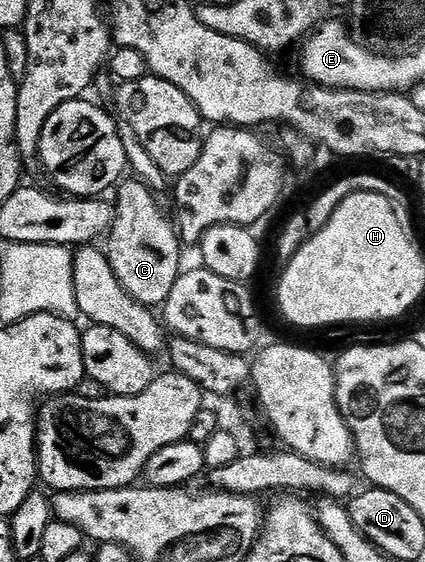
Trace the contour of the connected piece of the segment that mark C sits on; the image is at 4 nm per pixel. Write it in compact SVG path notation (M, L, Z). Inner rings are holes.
M125 179L115 192L112 226L106 236L108 265L114 270L117 282L131 300L145 306L163 305L182 271L182 241L177 229L162 216L155 201L155 193L149 191L141 180Z

